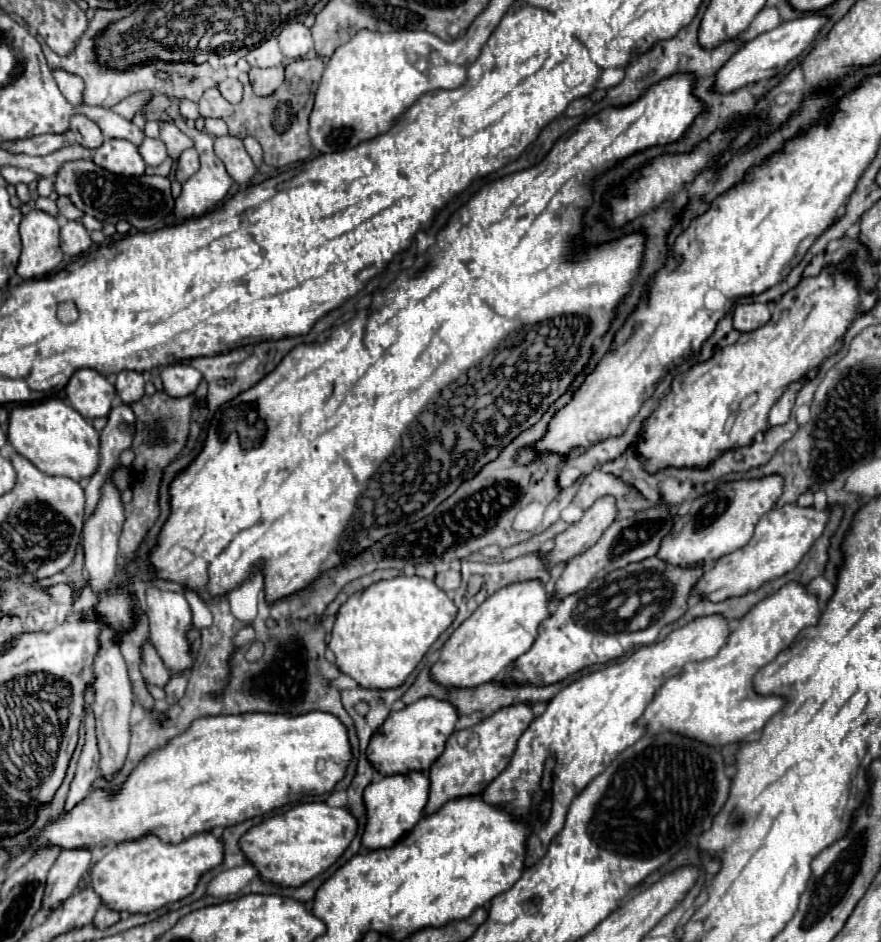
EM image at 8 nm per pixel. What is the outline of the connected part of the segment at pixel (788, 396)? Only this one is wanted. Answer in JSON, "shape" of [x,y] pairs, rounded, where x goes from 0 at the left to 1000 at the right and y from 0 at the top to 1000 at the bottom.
{"shape":[[[893,413],[886,424],[875,432],[873,436],[873,451],[875,453],[882,453],[882,451],[891,451],[896,447],[896,441],[898,441],[898,432],[902,428],[902,417],[898,413]]]}

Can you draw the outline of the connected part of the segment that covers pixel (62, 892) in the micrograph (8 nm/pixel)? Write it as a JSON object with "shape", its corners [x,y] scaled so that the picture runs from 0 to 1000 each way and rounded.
{"shape":[[[72,901],[56,925],[49,963],[62,965],[83,950],[92,931],[103,923],[103,901]]]}

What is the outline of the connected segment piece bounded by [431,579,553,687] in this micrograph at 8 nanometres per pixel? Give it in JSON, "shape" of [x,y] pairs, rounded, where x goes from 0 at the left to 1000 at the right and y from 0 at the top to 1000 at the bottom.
{"shape":[[[614,615],[580,619],[560,630],[510,676],[501,697],[489,708],[491,721],[507,729],[535,729],[555,725],[571,717],[571,712],[607,683],[612,663],[625,655],[625,636],[628,632]]]}

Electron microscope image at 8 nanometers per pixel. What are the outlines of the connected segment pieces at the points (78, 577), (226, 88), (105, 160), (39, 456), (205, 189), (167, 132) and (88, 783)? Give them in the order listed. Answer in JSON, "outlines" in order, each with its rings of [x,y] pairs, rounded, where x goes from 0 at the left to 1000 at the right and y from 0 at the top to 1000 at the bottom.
{"outlines":[[[[90,581],[87,589],[85,589],[85,593],[81,598],[81,602],[76,602],[74,606],[60,610],[58,615],[41,618],[40,623],[57,623],[65,620],[78,620],[92,623],[96,619],[99,619],[99,615],[96,615],[96,608],[94,608],[94,585]]],[[[255,84],[249,88],[249,97],[260,109],[271,109],[276,101],[276,90],[271,84]]],[[[119,148],[119,152],[112,158],[108,158],[106,171],[108,175],[142,188],[158,188],[165,184],[167,177],[158,158],[144,148]]],[[[69,424],[15,434],[10,441],[8,464],[17,479],[31,485],[49,502],[92,511],[112,498],[112,460],[99,445],[94,445],[78,428],[72,428]]],[[[212,137],[212,143],[217,143],[217,148],[221,150],[221,158],[226,160],[226,169],[228,169],[228,179],[208,194],[205,207],[199,211],[199,228],[210,230],[210,232],[226,230],[226,228],[242,224],[244,218],[255,211],[255,207],[264,194],[255,182],[253,171],[242,162],[242,145],[233,139],[224,139],[224,137]]],[[[194,128],[183,133],[183,145],[180,148],[190,154],[192,167],[196,167],[196,169],[201,169],[210,158],[219,156],[219,150],[212,143],[208,143]]],[[[101,729],[96,736],[96,744],[99,744],[99,763],[96,763],[96,793],[94,799],[90,804],[90,812],[87,812],[87,821],[85,827],[81,831],[81,840],[74,852],[74,863],[78,863],[90,850],[94,850],[106,835],[106,829],[110,825],[110,808],[112,808],[112,797],[110,797],[110,785],[108,785],[108,765],[106,765],[106,755],[103,755],[103,746],[106,746],[106,731]]]]}

